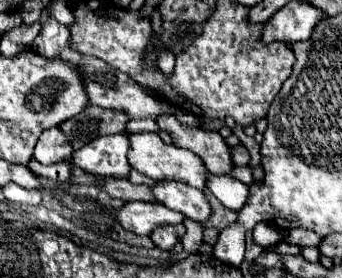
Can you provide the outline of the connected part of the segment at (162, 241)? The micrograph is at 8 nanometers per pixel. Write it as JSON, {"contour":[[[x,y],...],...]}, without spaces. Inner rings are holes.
{"contour":[[[159,225],[153,233],[151,233],[151,239],[153,243],[163,249],[163,251],[169,251],[173,249],[173,245],[183,237],[185,233],[185,227],[183,225]]]}

